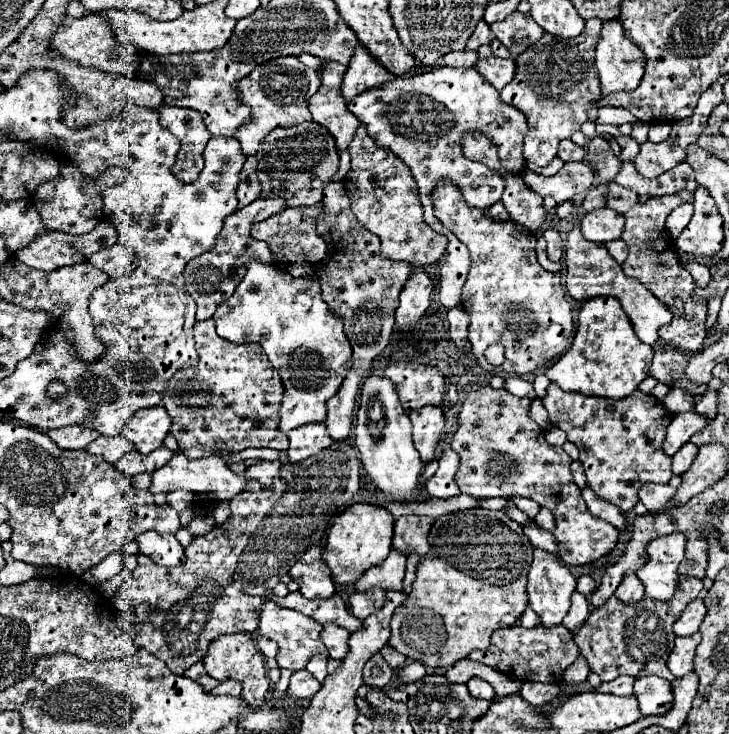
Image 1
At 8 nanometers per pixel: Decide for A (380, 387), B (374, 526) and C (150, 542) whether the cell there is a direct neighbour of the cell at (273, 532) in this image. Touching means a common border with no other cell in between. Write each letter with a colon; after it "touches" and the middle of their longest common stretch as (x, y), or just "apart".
A: touches (358, 455)
B: touches (333, 520)
C: touches (164, 566)

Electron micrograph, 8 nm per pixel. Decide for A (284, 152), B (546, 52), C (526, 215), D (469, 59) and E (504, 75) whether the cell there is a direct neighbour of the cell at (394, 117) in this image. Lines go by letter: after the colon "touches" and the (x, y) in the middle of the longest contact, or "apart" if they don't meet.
A: apart
B: touches (525, 119)
C: touches (504, 182)
D: touches (456, 67)
E: touches (485, 79)

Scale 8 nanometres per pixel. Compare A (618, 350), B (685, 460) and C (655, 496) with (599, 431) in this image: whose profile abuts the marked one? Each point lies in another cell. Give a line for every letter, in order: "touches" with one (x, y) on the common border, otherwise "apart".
A: touches (590, 395)
B: touches (670, 466)
C: touches (648, 482)

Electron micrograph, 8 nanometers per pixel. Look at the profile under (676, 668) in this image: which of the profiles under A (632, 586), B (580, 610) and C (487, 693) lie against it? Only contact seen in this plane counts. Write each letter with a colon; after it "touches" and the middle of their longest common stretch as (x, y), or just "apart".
A: apart
B: apart
C: apart

